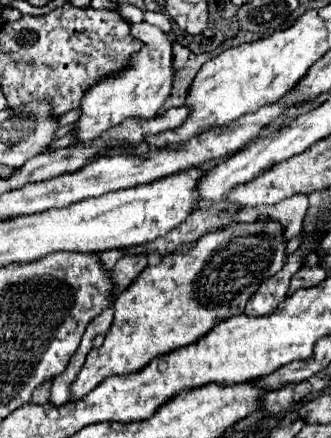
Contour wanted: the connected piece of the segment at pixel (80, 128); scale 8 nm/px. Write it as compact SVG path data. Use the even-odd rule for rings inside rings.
M146 22L132 24L130 32L132 36L134 32L142 34L144 48L136 56L132 56L124 72L98 82L86 92L84 100L80 102L80 118L72 128L76 142L96 140L102 136L102 132L114 128L116 124L122 124L126 118L152 118L156 116L164 100L170 96L174 80L174 64L172 64L172 44L168 36L160 32L156 26Z

